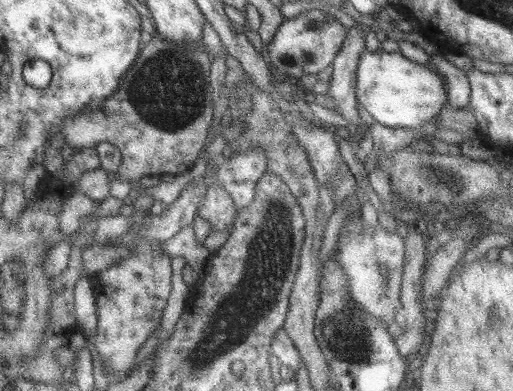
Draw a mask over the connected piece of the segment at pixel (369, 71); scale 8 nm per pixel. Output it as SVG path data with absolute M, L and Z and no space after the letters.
M365 51L357 65L356 99L379 124L389 128L417 128L438 115L448 100L443 81L431 66L417 64L400 52Z

